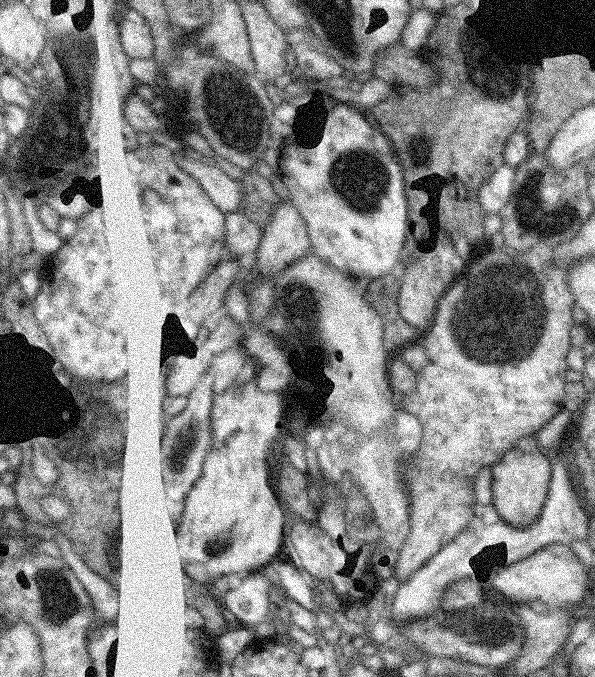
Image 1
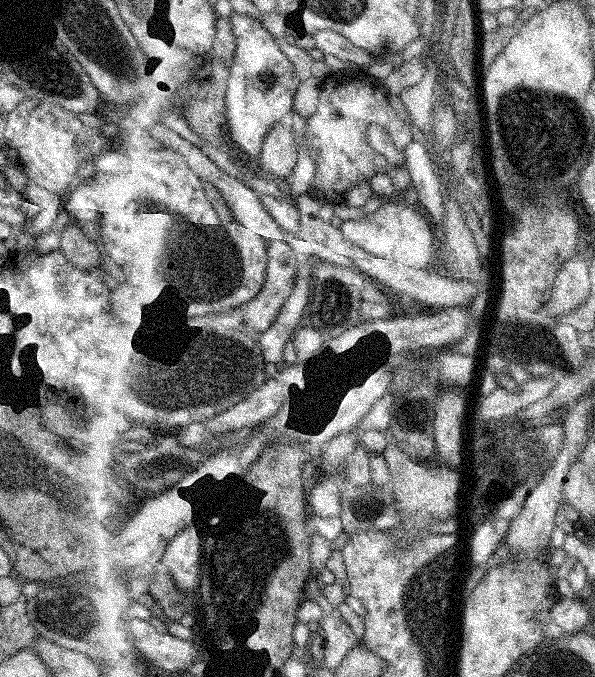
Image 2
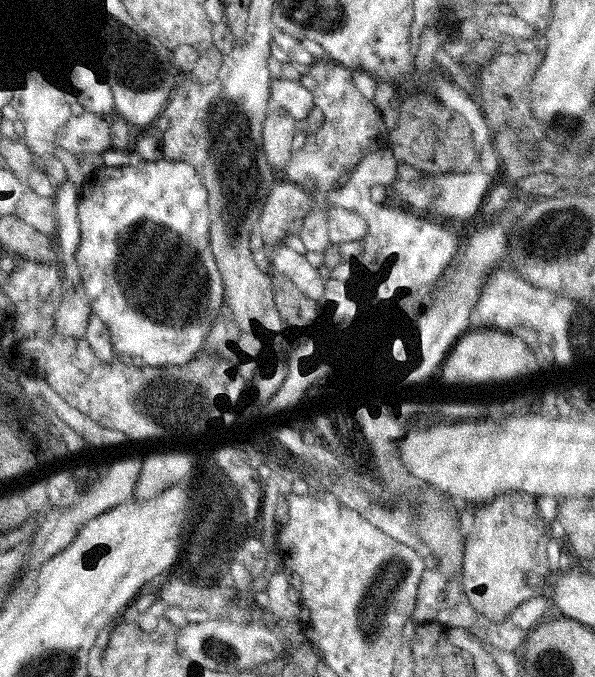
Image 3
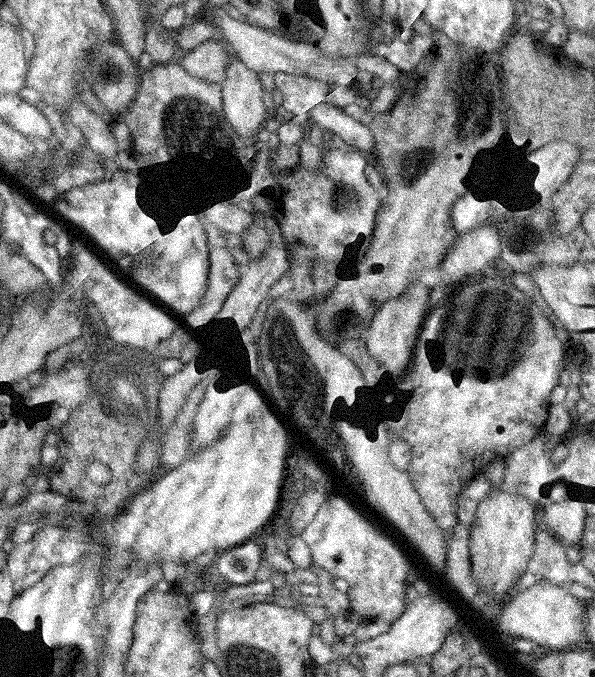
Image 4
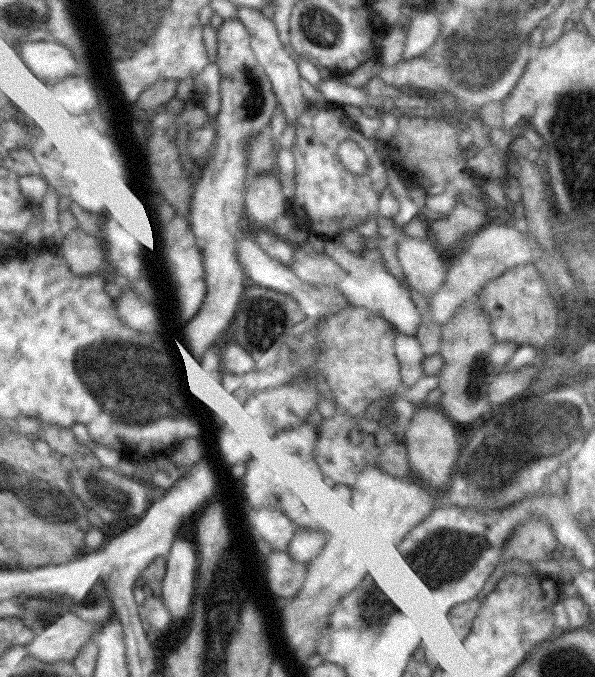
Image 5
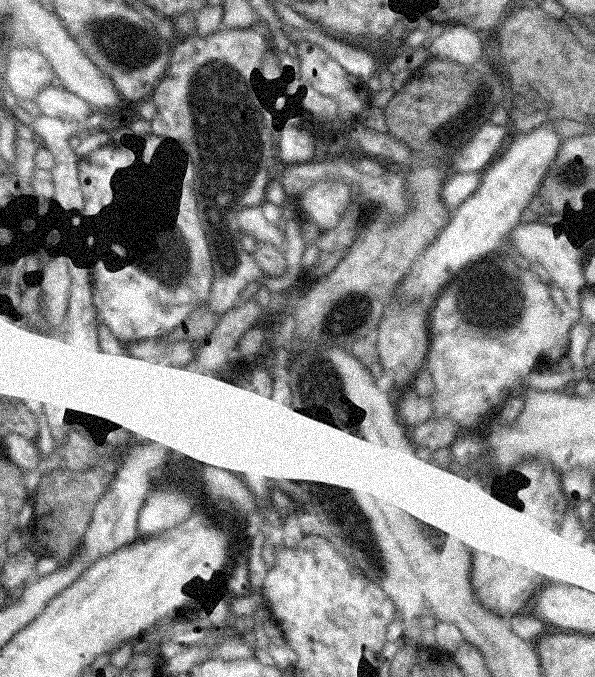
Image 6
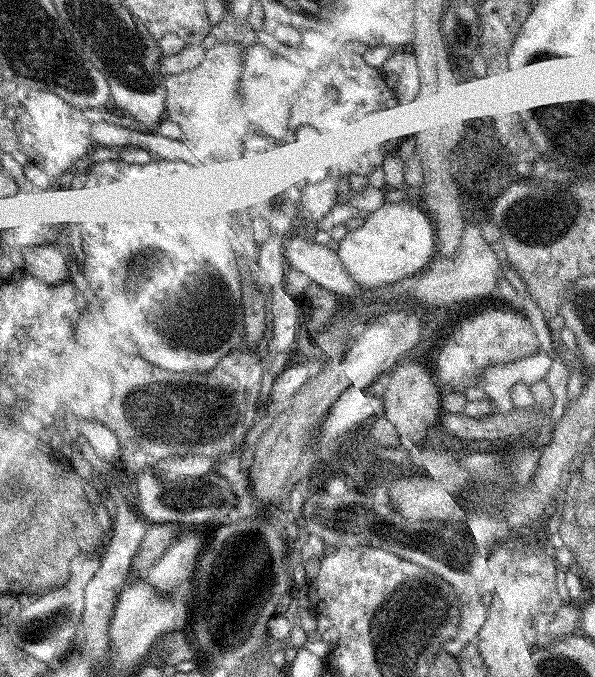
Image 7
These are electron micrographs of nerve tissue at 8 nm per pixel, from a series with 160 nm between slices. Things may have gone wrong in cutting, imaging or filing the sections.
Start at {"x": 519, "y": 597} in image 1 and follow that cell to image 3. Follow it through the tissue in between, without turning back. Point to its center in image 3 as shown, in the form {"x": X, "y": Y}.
{"x": 594, "y": 603}

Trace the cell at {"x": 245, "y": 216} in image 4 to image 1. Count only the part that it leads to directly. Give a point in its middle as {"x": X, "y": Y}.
{"x": 225, "y": 191}

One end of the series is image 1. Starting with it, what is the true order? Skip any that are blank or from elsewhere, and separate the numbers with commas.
1, 4, 6, 3, 7, 2, 5

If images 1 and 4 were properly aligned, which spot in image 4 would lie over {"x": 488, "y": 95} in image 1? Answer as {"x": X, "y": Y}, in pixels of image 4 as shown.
{"x": 472, "y": 113}

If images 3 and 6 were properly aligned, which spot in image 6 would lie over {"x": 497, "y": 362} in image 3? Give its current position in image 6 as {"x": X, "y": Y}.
{"x": 500, "y": 297}

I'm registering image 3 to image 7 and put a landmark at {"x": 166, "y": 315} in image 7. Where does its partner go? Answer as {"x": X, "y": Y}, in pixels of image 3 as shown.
{"x": 153, "y": 297}

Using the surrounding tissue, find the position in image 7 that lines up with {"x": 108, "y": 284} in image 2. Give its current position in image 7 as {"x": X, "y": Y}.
{"x": 93, "y": 310}

